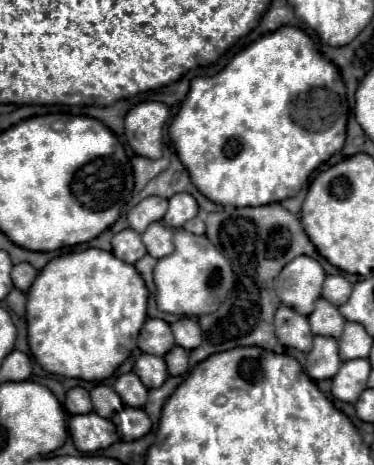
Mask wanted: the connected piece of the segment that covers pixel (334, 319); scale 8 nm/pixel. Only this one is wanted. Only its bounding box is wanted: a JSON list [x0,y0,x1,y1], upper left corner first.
[308,301,344,337]

